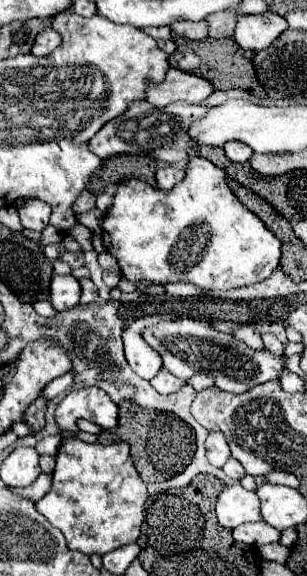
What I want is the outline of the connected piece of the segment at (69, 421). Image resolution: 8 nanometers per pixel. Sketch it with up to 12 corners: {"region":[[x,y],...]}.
{"region":[[98,387],[70,391],[56,407],[59,434],[80,417],[114,429],[118,407]]}

